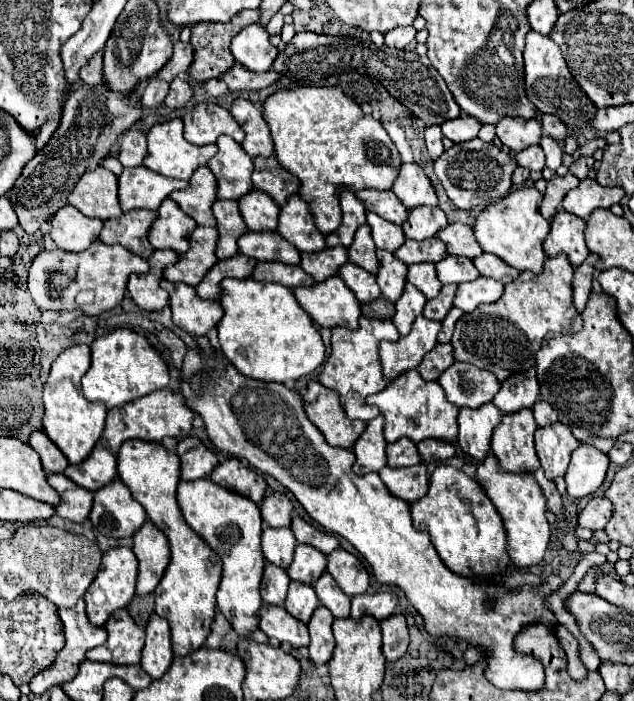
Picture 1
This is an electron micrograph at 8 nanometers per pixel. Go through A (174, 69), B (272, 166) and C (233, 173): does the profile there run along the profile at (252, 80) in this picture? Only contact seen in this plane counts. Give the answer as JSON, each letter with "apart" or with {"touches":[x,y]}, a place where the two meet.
{"A":"apart","B":"apart","C":"apart"}

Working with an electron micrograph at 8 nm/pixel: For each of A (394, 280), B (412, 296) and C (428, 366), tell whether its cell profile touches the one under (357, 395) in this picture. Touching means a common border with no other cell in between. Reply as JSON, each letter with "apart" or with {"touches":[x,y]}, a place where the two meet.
{"A":"apart","B":{"touches":[395,327]},"C":"apart"}

